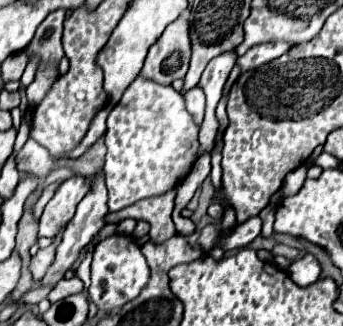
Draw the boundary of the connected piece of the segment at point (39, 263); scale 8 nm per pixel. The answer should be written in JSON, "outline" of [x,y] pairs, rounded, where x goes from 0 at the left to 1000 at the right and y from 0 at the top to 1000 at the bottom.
{"outline":[[[169,709],[169,733],[152,733],[152,745],[134,764],[117,764],[99,788],[93,788],[93,844],[99,856],[122,856],[122,844],[134,837],[134,819],[146,819],[146,807],[157,801],[157,770],[169,764],[169,745],[181,739],[181,709]]]}

